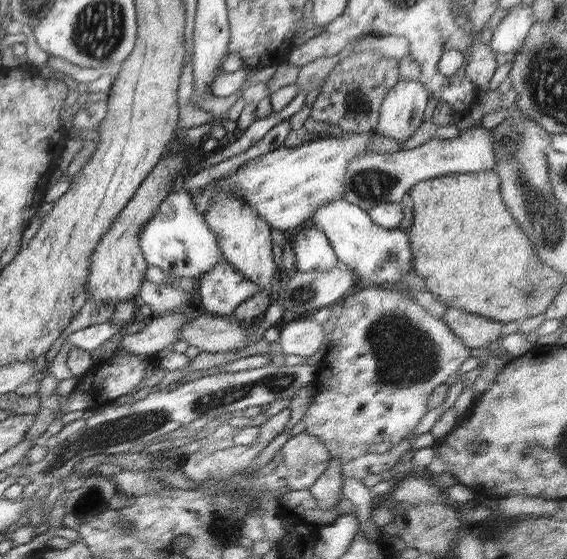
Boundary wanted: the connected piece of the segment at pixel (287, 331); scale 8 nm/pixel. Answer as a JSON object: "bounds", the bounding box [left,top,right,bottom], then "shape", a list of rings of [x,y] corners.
{"bounds":[277,316,326,358],"shape":[[[310,316],[291,321],[280,326],[280,337],[277,349],[284,355],[297,354],[309,358],[325,343],[326,333],[323,325],[315,322]]]}

